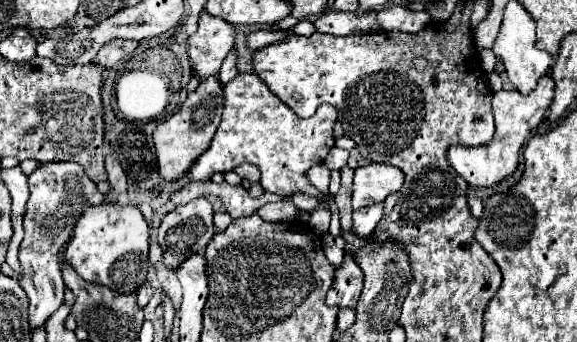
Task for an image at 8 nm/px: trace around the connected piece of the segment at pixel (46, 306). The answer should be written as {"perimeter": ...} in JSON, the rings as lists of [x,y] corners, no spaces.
{"perimeter":[[[72,161],[42,163],[36,171],[32,171],[32,175],[28,175],[28,187],[30,187],[30,199],[26,203],[26,213],[24,213],[26,235],[20,243],[18,259],[20,259],[20,267],[22,267],[22,277],[28,277],[22,287],[30,299],[30,309],[28,309],[30,321],[36,325],[42,325],[64,303],[64,281],[62,281],[62,273],[60,273],[60,255],[72,235],[72,227],[76,225],[76,219],[80,217],[80,213],[88,205],[102,203],[104,195],[98,191],[96,183],[86,175],[84,167],[80,167],[78,163],[72,163]]]}

